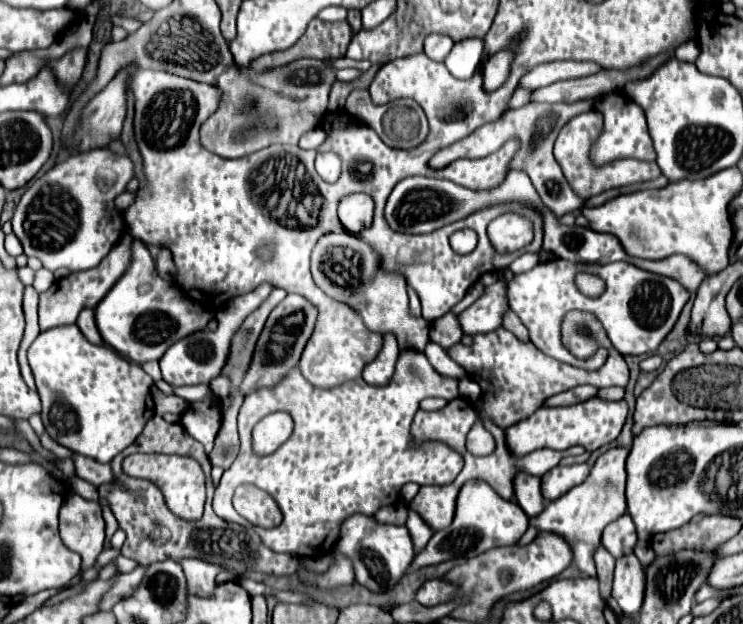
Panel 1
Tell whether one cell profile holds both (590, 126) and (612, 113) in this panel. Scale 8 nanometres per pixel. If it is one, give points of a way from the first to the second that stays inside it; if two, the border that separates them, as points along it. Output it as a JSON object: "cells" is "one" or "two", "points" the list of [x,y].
{"cells":"two","points":[[591,109],[599,112],[599,115],[602,115],[603,118],[602,133],[599,133],[598,139],[591,145],[589,151],[591,163],[595,166]]}

